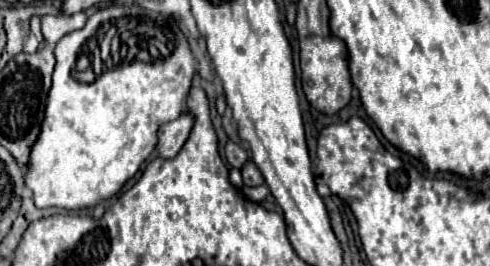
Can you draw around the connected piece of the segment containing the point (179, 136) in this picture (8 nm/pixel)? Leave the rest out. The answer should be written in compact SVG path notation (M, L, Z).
M184 113L178 119L164 123L158 131L160 141L156 147L160 157L164 157L164 159L176 157L180 153L180 149L184 147L184 143L188 141L192 127L194 127L194 117L190 113Z

